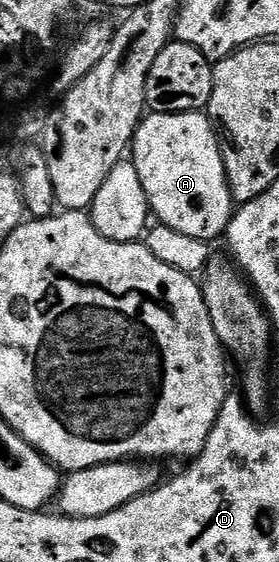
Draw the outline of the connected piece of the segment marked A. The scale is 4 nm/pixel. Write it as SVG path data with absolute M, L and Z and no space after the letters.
M203 111L148 114L135 131L129 159L137 169L137 177L141 177L141 189L145 189L150 214L157 216L162 226L177 229L177 233L185 233L185 237L208 241L215 241L218 235L220 238L226 232L233 214L233 200L227 184L221 140Z

